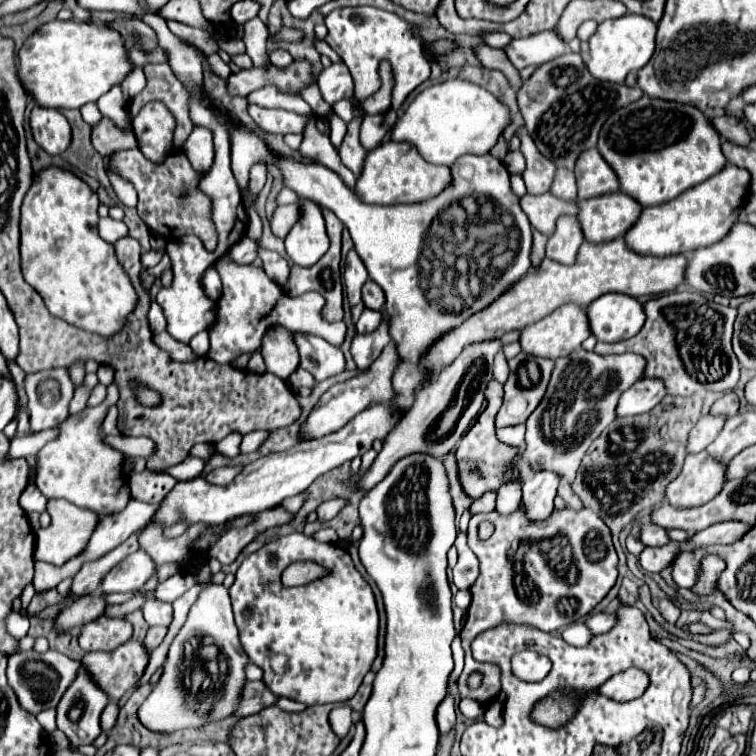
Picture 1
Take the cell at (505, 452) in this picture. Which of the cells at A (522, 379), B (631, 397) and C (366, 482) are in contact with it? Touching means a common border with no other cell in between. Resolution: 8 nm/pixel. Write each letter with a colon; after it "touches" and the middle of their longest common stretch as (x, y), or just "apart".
A: touches (500, 406)
B: apart
C: touches (478, 414)

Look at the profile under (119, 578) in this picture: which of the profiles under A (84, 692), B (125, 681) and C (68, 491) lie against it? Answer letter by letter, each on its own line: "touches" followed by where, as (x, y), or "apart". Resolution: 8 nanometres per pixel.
A: apart
B: apart
C: apart

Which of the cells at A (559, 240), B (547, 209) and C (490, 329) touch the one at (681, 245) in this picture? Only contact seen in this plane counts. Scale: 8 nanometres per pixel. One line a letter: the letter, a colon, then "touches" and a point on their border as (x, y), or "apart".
A: apart
B: apart
C: touches (650, 255)

